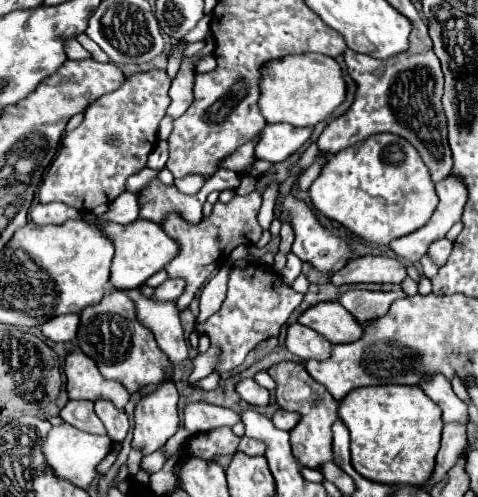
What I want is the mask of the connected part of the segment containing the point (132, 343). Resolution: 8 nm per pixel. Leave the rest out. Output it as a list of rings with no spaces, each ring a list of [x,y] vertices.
[[[123,292],[105,294],[99,304],[87,306],[81,312],[77,340],[81,350],[95,360],[99,372],[105,378],[123,384],[129,394],[135,394],[145,386],[159,386],[167,380],[169,370],[173,370],[171,360],[157,348],[151,332],[135,320],[131,300],[127,300]]]

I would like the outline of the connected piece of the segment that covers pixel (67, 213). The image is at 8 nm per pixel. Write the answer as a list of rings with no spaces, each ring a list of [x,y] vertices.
[[[49,202],[49,204],[37,204],[31,210],[31,220],[35,224],[61,224],[69,218],[81,218],[83,214],[77,208],[71,208],[63,202]]]

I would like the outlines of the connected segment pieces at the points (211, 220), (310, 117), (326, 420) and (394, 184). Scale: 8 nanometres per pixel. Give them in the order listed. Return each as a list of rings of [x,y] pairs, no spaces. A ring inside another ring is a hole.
[[[251,192],[247,196],[237,196],[235,194],[229,204],[217,202],[213,206],[213,212],[209,216],[203,216],[199,224],[189,224],[177,212],[173,212],[173,214],[169,214],[165,218],[163,230],[169,236],[175,236],[175,240],[179,240],[179,244],[181,244],[179,256],[175,260],[171,260],[171,264],[167,264],[165,272],[169,274],[169,278],[187,280],[187,288],[177,300],[179,310],[185,310],[189,306],[189,302],[195,296],[195,292],[209,280],[211,272],[215,268],[219,268],[229,258],[229,254],[231,254],[231,250],[235,246],[247,244],[247,234],[249,234],[249,244],[257,244],[259,242],[259,238],[261,238],[261,226],[257,222],[259,206],[261,206],[261,194],[259,192]]]
[[[297,54],[297,56],[285,56],[285,60],[277,60],[267,64],[263,70],[261,80],[261,98],[259,108],[267,122],[287,122],[291,126],[315,126],[317,122],[323,122],[333,114],[333,110],[345,100],[347,84],[341,74],[341,66],[325,54]]]
[[[279,362],[269,368],[269,376],[275,380],[275,398],[283,410],[297,410],[301,412],[299,424],[291,430],[291,448],[293,456],[299,460],[301,466],[319,470],[325,462],[333,460],[331,450],[331,424],[337,420],[337,408],[339,402],[323,388],[319,386],[305,370],[303,364],[295,362]]]
[[[375,134],[355,146],[339,150],[327,160],[309,192],[313,206],[323,216],[337,220],[373,244],[389,244],[425,226],[439,202],[419,152],[395,134]]]

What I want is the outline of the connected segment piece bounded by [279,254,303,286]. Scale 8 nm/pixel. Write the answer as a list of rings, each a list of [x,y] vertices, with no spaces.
[[[289,254],[287,256],[287,266],[281,270],[281,282],[285,284],[285,286],[291,286],[293,282],[295,282],[295,278],[301,274],[301,266],[303,266],[303,262],[295,256],[295,254]]]

